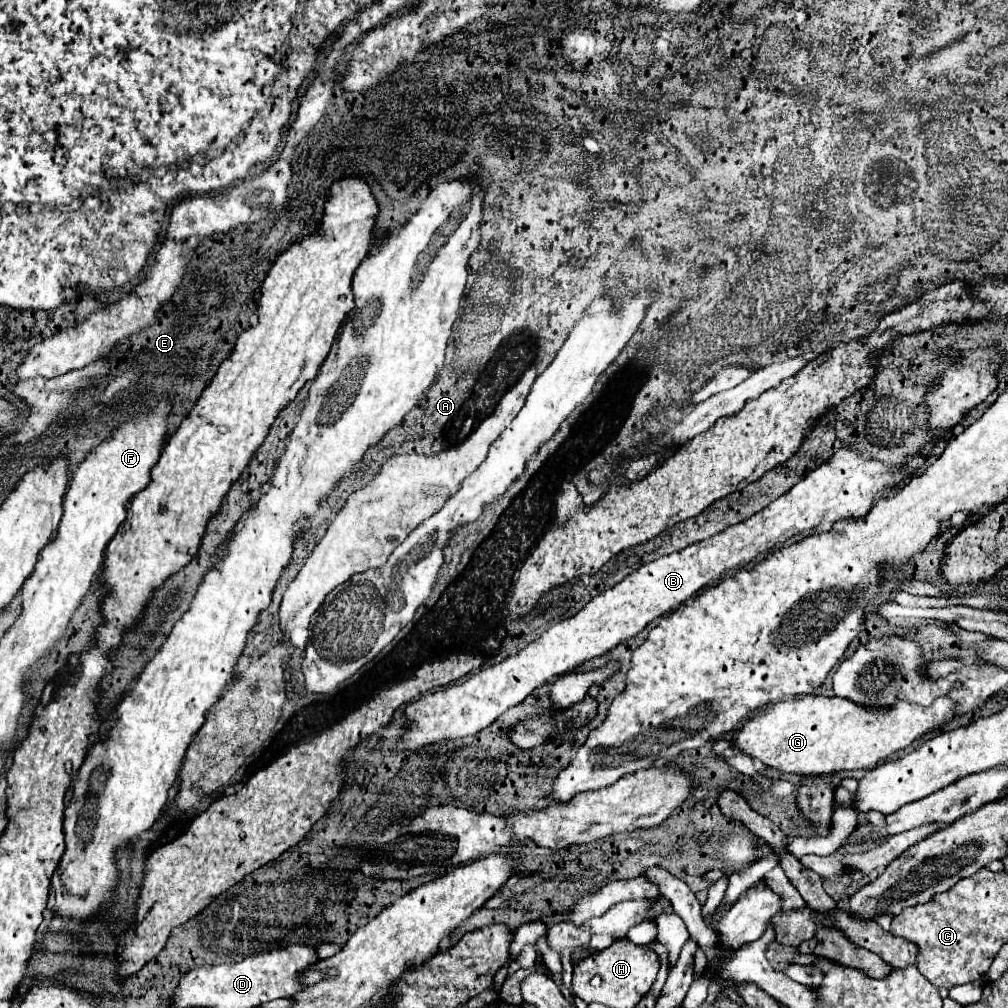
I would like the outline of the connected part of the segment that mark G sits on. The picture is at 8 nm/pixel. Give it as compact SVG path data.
M807 695L801 699L783 699L767 709L761 709L753 719L749 719L739 731L735 731L731 749L723 755L717 755L719 759L729 759L739 749L741 753L749 755L751 759L759 759L765 767L781 771L781 773L793 773L793 775L825 775L825 773L839 773L839 771L851 771L851 769L873 769L877 763L901 749L907 749L913 741L923 737L929 731L939 731L945 723L953 719L953 701L949 697L939 697L933 705L921 707L921 705L909 705L909 703L897 703L893 709L877 711L877 709L865 709L861 705L853 705L851 701L843 701L843 697L817 697Z

